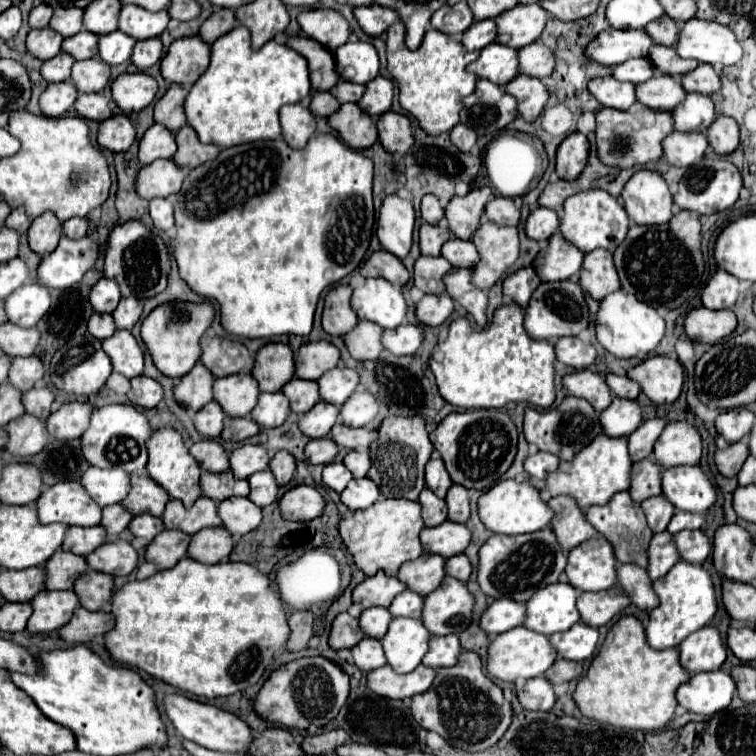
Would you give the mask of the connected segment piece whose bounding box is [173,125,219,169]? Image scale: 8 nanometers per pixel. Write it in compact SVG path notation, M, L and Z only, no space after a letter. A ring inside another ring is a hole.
M185 125L183 129L179 129L175 133L175 141L177 141L179 149L173 155L173 159L177 165L181 165L185 169L195 169L197 165L201 165L205 161L213 161L219 155L219 147L201 143L197 133L189 125Z

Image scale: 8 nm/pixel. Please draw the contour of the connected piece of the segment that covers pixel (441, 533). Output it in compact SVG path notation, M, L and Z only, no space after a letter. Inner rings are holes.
M445 521L437 527L425 527L421 531L421 545L427 553L437 553L445 559L459 555L471 541L471 531L455 521Z

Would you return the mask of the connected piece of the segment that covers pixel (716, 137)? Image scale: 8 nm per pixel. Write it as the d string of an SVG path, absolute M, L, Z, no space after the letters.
M719 115L707 131L709 145L715 149L719 155L729 155L739 147L739 125L735 119Z

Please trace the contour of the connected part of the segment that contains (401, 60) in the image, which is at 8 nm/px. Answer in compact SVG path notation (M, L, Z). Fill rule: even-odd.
M399 21L387 31L387 69L393 75L393 79L399 83L399 103L405 111L409 111L419 125L429 131L431 135L447 133L459 123L459 113L463 109L463 97L471 95L477 83L475 73L467 71L467 65L473 63L479 57L477 51L467 51L461 41L455 41L451 35L445 35L437 29L429 29L425 33L425 39L419 49L409 51L405 45L405 25Z

